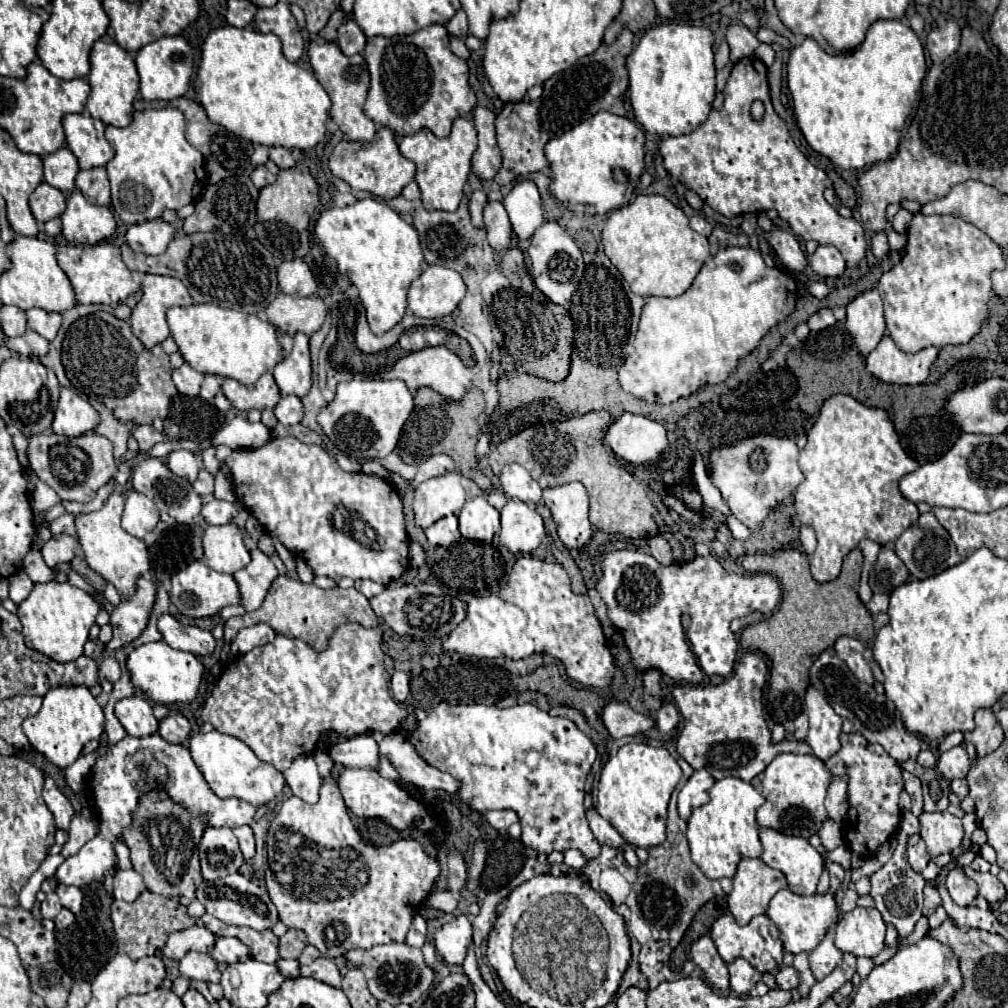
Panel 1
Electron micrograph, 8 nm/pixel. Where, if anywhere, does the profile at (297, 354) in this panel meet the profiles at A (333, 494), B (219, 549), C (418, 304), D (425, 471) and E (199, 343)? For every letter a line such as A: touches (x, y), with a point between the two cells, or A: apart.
A: apart
B: apart
C: apart
D: apart
E: touches (276, 363)

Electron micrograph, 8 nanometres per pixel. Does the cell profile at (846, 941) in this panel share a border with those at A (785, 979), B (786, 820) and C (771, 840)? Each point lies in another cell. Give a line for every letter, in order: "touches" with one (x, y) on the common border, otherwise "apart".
A: apart
B: apart
C: apart

